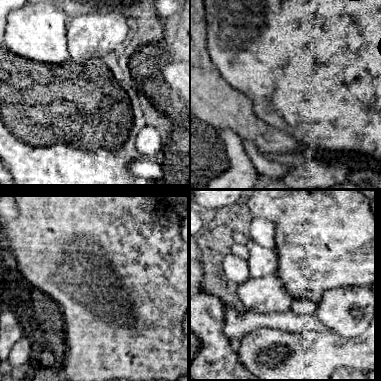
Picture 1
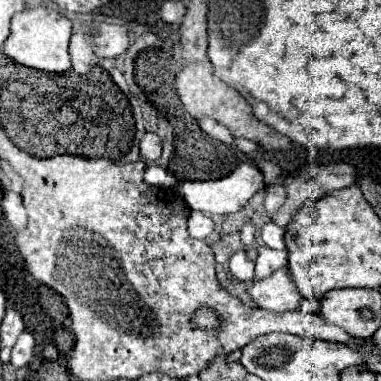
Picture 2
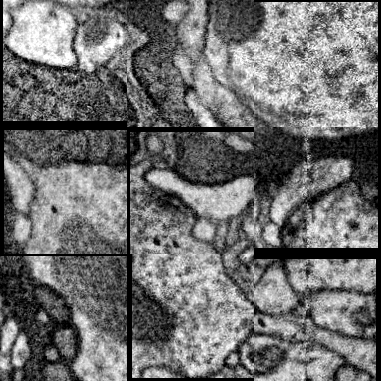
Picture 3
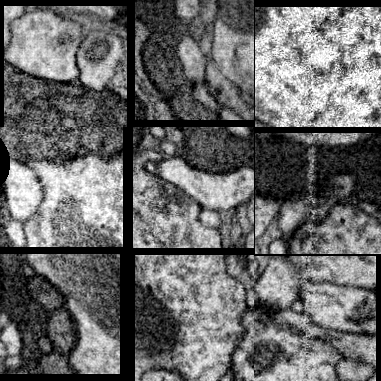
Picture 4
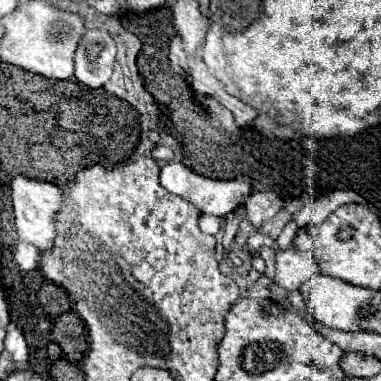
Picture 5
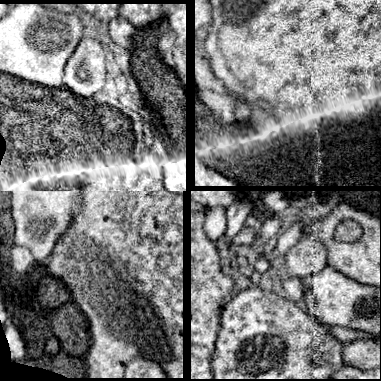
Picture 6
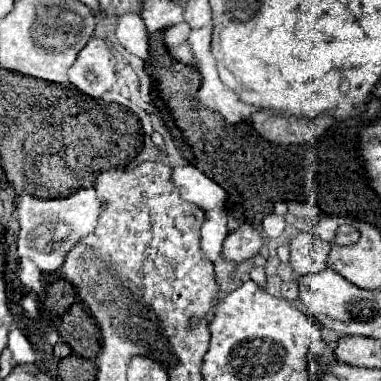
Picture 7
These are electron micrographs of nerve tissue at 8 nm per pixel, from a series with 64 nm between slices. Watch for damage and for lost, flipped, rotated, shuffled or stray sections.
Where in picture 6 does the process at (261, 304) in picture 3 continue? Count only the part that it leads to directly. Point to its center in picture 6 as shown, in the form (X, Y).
(309, 256)

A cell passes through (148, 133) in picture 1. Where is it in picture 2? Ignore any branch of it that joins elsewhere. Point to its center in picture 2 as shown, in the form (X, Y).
(151, 144)

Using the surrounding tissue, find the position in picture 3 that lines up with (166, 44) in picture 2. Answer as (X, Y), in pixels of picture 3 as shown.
(165, 43)

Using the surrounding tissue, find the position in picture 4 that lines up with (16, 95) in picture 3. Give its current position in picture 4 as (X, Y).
(18, 106)

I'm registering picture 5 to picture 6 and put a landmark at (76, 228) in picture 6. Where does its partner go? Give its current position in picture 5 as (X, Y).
(80, 233)

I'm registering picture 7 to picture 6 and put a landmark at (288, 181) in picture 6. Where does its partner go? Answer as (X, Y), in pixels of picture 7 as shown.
(281, 187)

